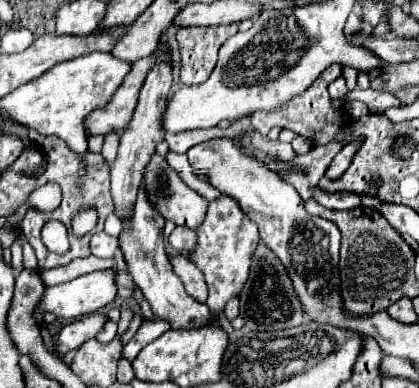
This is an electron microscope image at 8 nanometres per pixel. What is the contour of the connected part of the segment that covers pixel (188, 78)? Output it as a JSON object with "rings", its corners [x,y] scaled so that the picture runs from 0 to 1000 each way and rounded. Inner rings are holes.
{"rings":[[[566,62],[513,67],[513,72],[475,72],[446,67],[422,82],[422,108],[432,129],[432,211],[437,216],[475,216],[489,211],[513,175],[518,129],[527,113],[566,82]]]}

